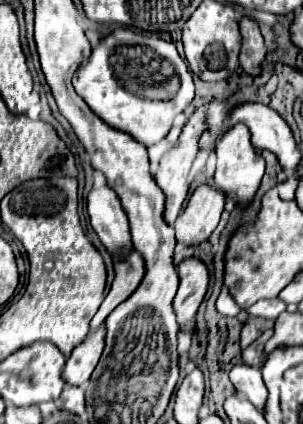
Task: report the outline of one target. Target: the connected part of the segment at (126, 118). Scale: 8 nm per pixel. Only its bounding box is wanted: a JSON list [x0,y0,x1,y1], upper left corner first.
[72,29,194,145]

